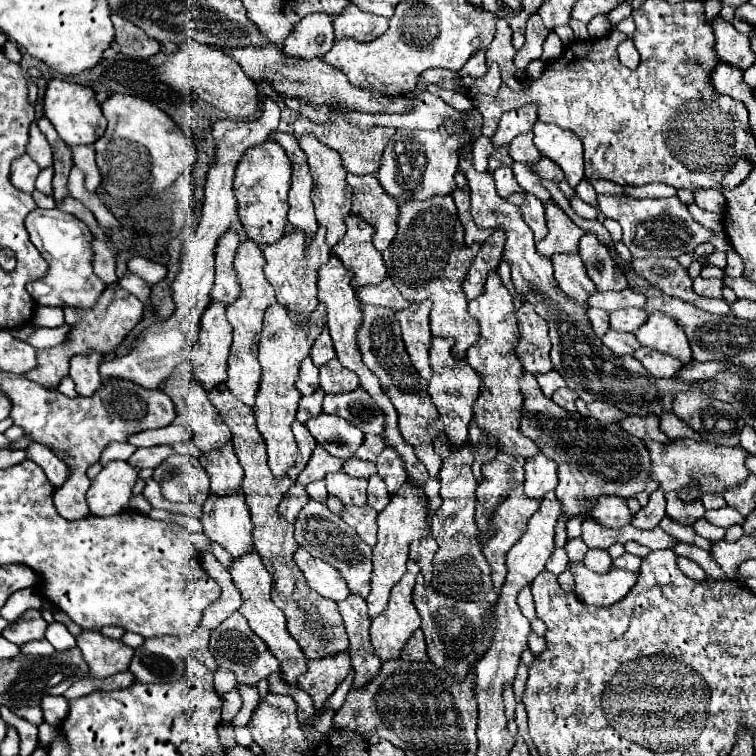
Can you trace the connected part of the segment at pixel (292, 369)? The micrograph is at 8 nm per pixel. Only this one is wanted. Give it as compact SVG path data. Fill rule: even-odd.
M280 304L270 306L270 310L266 310L264 314L262 334L258 342L258 360L262 366L262 380L256 394L254 414L256 414L256 426L268 446L268 466L272 470L288 470L294 464L294 458L298 456L296 440L290 428L296 416L298 400L300 400L300 392L294 384L298 378L300 360L304 360L310 354L310 348L314 340L318 338L318 334L322 332L324 324L326 324L326 308L322 304L314 310L314 314L310 314L310 318L306 318L302 326Z

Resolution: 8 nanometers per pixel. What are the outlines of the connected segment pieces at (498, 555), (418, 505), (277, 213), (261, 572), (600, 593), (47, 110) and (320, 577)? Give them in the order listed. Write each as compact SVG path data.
M522 485L512 490L498 510L490 516L490 522L494 524L494 532L488 536L488 540L480 542L480 548L492 568L492 582L496 592L500 592L506 580L506 566L504 566L506 554L520 540L520 536L526 530L528 518L536 510L538 510L538 502L526 498Z
M406 480L392 496L388 506L378 514L378 542L372 550L372 590L366 598L368 604L368 614L370 618L380 614L386 608L388 596L392 586L404 576L406 572L406 562L408 562L408 544L412 540L424 538L428 534L428 502L426 494L414 486L414 482Z
M266 140L264 144L246 150L236 166L234 194L238 200L238 216L250 240L256 244L274 244L284 236L286 212L288 212L288 188L290 188L290 160L284 150Z
M252 548L250 554L244 554L242 558L234 558L232 566L230 566L230 574L232 574L232 580L234 580L236 588L242 594L240 614L248 620L252 632L256 636L260 636L266 642L266 646L270 648L270 652L280 660L280 664L282 664L282 678L286 682L290 682L290 684L296 684L294 678L298 678L298 674L302 674L306 670L306 658L304 658L300 646L288 634L288 630L286 630L286 618L284 618L282 610L270 600L272 578L270 578L270 572L264 568L260 554Z
M568 562L568 570L576 582L576 596L586 604L610 606L628 594L636 584L638 574L612 568L608 574L596 574L584 568L584 562Z
M50 80L44 94L44 116L52 122L58 136L68 144L92 144L104 130L104 116L96 102L94 90L66 80Z
M298 548L298 552L294 554L294 562L302 570L302 574L306 576L308 586L312 590L316 590L320 596L338 602L338 600L344 600L350 594L344 578L328 562L322 562L320 558L310 556L302 548Z

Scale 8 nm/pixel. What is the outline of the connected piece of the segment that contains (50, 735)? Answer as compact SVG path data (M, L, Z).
M40 724L38 726L38 744L40 746L50 746L52 742L54 742L54 738L58 736L58 728L54 728L54 726L50 726L50 724Z

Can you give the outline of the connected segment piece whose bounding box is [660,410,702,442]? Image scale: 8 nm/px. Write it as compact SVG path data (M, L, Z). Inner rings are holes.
M666 410L666 414L660 414L660 430L668 438L690 438L690 440L702 442L702 438L698 438L698 434L694 434L694 430L686 426L686 422L680 422L680 418L672 410Z

